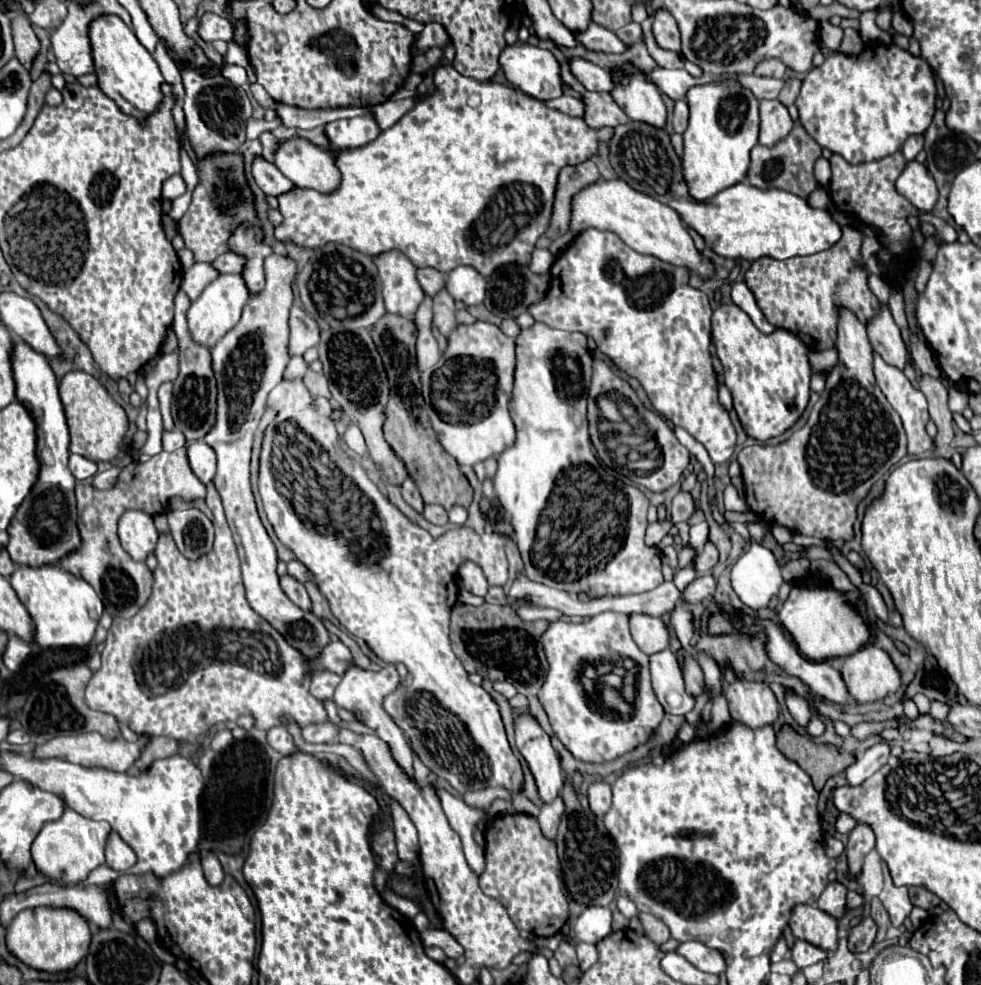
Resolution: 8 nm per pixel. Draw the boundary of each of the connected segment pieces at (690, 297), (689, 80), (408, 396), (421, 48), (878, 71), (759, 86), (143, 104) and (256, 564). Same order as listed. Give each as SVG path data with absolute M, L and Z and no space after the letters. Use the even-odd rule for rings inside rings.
M586 229L556 257L550 277L550 289L540 301L528 307L528 313L552 328L580 331L594 337L598 349L610 357L620 371L640 381L660 415L700 441L712 463L726 463L736 449L736 431L728 411L718 401L716 375L710 361L710 301L706 293L688 285L690 271L664 263L658 257L636 253L610 231Z
M658 67L656 71L646 73L648 79L652 79L652 83L656 83L656 87L666 93L668 97L676 99L684 99L688 87L692 87L692 83L708 83L714 77L692 77L688 71L684 69L662 69Z
M386 313L372 329L372 339L376 343L376 349L384 361L386 375L388 375L388 387L390 387L390 399L384 407L384 439L394 449L394 453L402 459L402 463L408 469L408 475L416 481L424 503L438 503L444 509L450 509L454 505L468 507L472 503L472 487L466 479L466 475L458 469L458 463L452 455L444 451L440 445L436 433L432 431L430 419L424 411L424 399L422 399L422 385L420 385L420 373L416 367L416 325L412 319L406 319L402 315Z
M428 23L424 27L424 31L415 39L411 51L412 55L416 56L418 53L428 51L430 47L446 47L446 43L450 43L450 37L446 33L446 29L438 23Z
M898 45L866 47L860 55L828 55L824 65L814 67L800 89L796 107L800 111L800 123L808 135L832 153L842 155L848 163L866 163L896 153L910 135L924 133L934 117L936 85L930 65L922 57L914 57Z
M742 75L740 83L748 87L758 99L776 99L780 89L784 87L784 79L766 79L756 75Z
M102 15L90 21L88 37L100 89L128 115L144 117L156 111L162 103L160 85L164 83L164 77L152 55L136 39L134 31L118 15Z
M276 255L264 261L264 269L266 287L258 295L250 297L238 325L212 349L212 367L218 381L218 417L216 427L204 437L204 441L218 455L218 473L214 477L214 485L222 497L226 519L238 547L242 561L242 579L250 607L274 629L278 629L288 639L288 643L292 643L292 647L304 651L304 655L308 657L316 657L330 641L330 635L314 613L302 611L280 589L276 575L276 547L258 517L250 485L250 455L254 431L266 409L266 397L282 381L284 367L290 359L288 313L294 301L292 283L296 275L296 263L290 257Z

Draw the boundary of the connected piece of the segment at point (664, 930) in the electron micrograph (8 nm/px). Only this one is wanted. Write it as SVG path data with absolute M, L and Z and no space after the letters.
M638 913L638 919L642 921L642 927L644 927L646 937L650 941L654 941L656 945L660 945L660 943L664 943L664 941L670 939L668 927L660 919L656 919L654 915L650 915L650 913Z

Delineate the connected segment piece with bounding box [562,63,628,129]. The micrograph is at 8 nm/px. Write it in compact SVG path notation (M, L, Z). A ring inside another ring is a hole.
M568 63L562 65L562 79L582 95L584 101L584 121L592 129L602 127L616 127L616 123L626 123L628 115L618 107L618 103L610 97L610 93L598 93L598 91L586 91L576 79L572 79L572 73L568 71Z

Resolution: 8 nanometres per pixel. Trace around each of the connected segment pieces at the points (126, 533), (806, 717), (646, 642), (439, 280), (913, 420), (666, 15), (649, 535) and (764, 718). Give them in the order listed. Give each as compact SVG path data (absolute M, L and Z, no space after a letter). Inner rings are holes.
M124 511L124 515L118 521L118 539L122 549L136 561L144 561L148 553L154 551L158 531L154 527L154 521L144 511Z
M788 689L786 705L788 705L788 711L792 713L792 717L794 717L794 721L798 725L808 725L808 721L810 721L810 709L808 709L806 699L802 699L800 695L796 695L794 691Z
M634 613L630 615L630 635L640 647L640 651L652 655L654 651L662 651L670 645L670 635L660 617Z
M424 267L424 269L418 269L418 283L420 283L420 287L424 289L426 295L434 297L440 289L444 289L446 279L440 271L436 271L432 267Z
M874 355L874 373L876 383L890 401L890 405L896 409L896 413L902 417L906 435L908 435L908 453L910 455L922 455L932 447L932 439L928 437L924 425L930 419L928 415L928 401L922 391L916 391L906 375L884 363L880 355Z
M666 9L656 11L656 15L654 15L654 27L652 29L654 29L656 43L662 49L680 53L680 31L678 31L678 23L672 17L670 11L666 11Z
M666 521L666 523L650 523L648 525L648 529L646 529L646 539L644 539L644 543L646 545L658 545L660 543L660 539L666 535L670 531L670 523Z
M734 679L726 687L726 699L732 719L752 729L772 725L780 713L780 705L766 683Z

